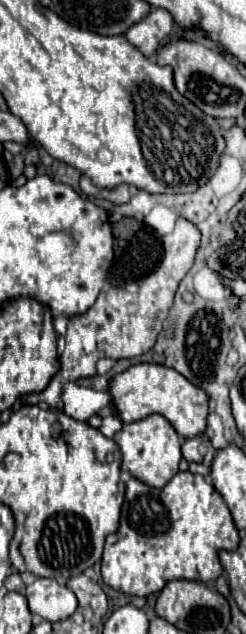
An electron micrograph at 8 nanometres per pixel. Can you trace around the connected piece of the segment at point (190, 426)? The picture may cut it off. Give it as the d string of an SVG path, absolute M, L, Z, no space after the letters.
M139 363L139 365L129 367L127 371L115 375L109 391L113 395L113 403L115 403L123 423L141 421L153 413L159 413L165 419L169 419L169 423L175 427L175 431L185 439L201 435L207 427L207 415L209 415L207 393L201 387L187 381L175 369L163 367L157 363Z

